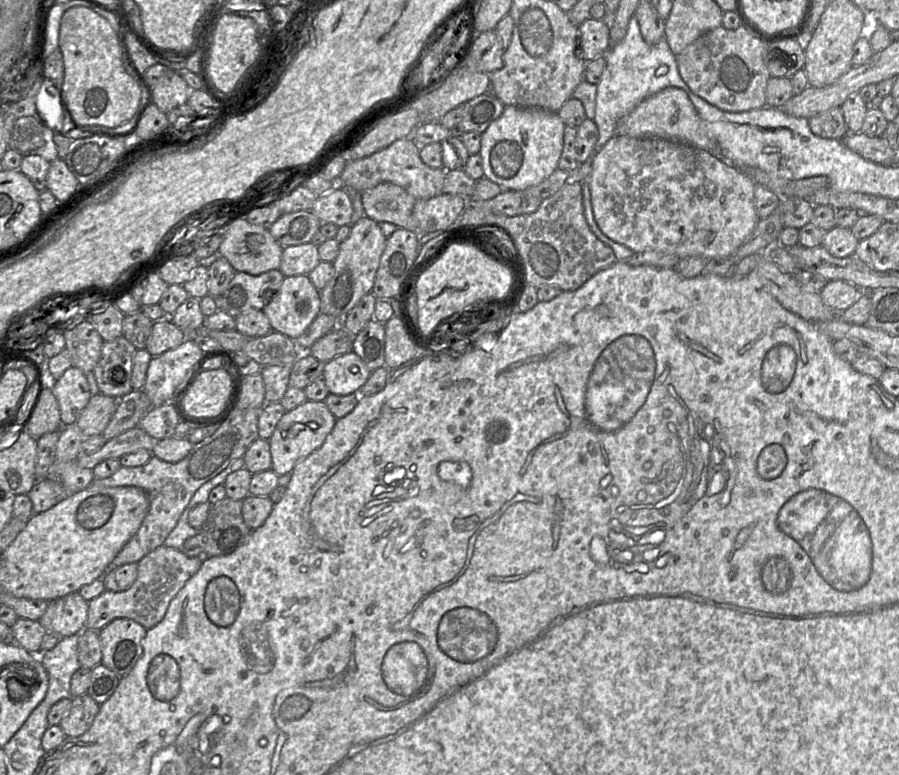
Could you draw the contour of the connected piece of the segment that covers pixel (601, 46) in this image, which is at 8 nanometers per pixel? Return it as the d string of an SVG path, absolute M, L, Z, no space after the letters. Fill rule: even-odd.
M588 18L578 26L578 56L584 61L605 55L611 47L609 20Z

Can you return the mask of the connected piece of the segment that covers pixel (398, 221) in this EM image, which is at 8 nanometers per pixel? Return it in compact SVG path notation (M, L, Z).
M382 182L361 192L365 216L376 222L389 222L399 228L418 232L414 217L416 198L404 188L391 182Z

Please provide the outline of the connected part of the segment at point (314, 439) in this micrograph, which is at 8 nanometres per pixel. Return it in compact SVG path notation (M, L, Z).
M306 400L295 409L286 411L268 440L272 456L271 469L278 476L291 473L299 461L322 446L336 420L324 401Z

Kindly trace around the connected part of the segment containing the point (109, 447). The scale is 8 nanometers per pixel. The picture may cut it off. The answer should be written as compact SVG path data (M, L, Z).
M139 427L131 428L107 440L101 449L90 455L79 455L76 459L81 468L93 469L107 459L120 459L138 450L152 451L156 440Z

